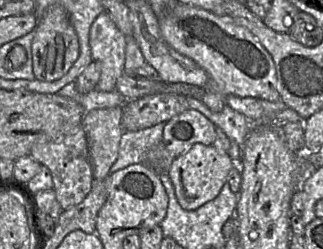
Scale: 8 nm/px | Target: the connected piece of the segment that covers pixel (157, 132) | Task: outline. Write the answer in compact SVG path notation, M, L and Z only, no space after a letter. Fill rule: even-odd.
M161 122L139 131L126 131L119 144L117 160L110 168L110 174L133 164L144 162L144 153L151 146L161 143L166 122Z

